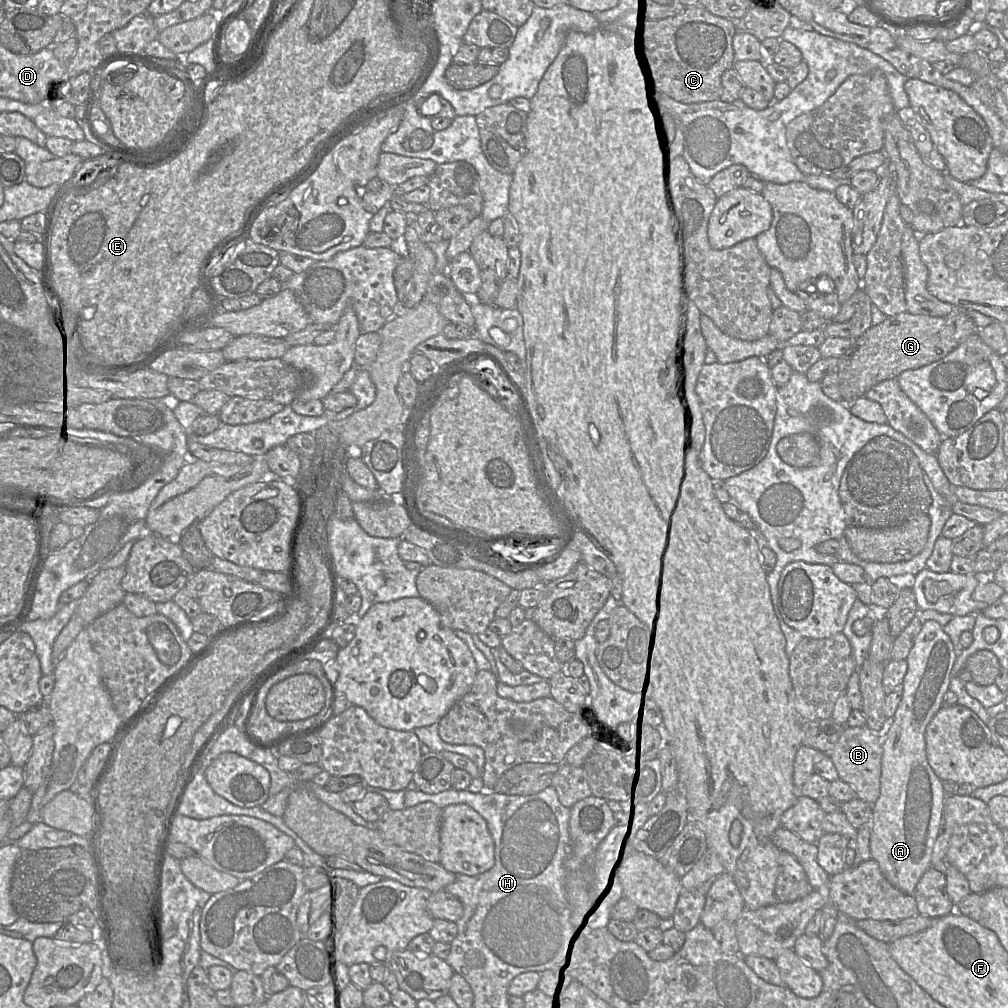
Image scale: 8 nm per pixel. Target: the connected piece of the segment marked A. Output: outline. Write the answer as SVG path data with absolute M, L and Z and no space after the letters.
M934 620L922 623L907 657L902 699L882 734L880 795L872 809L871 858L878 863L885 878L908 895L914 895L919 879L932 866L933 846L943 828L947 795L943 781L928 763L925 731L942 708L956 658L952 641L943 627Z

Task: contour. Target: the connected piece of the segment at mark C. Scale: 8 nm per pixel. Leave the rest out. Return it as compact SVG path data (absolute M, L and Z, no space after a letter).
M700 5L689 6L673 17L657 18L650 25L642 27L641 56L645 62L645 77L655 81L667 92L670 99L684 104L720 100L722 75L733 68L736 61L733 49L733 37L736 32L734 21L717 16Z

